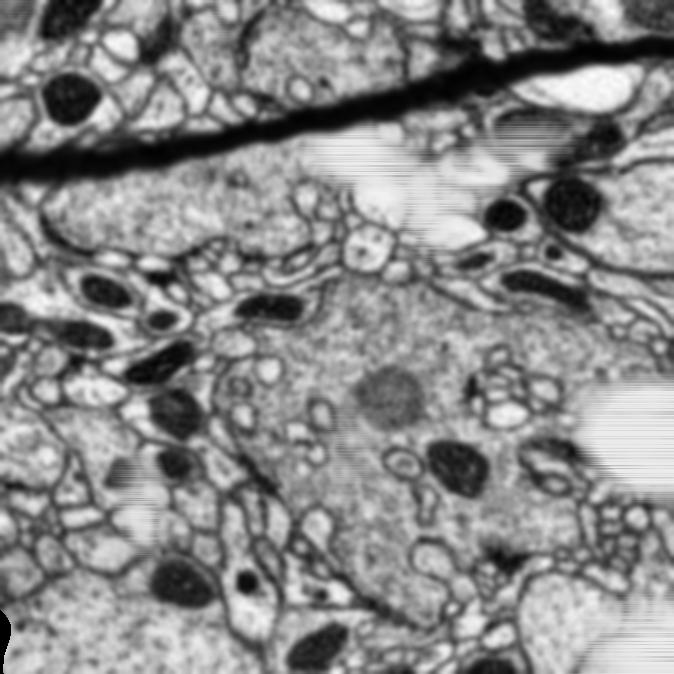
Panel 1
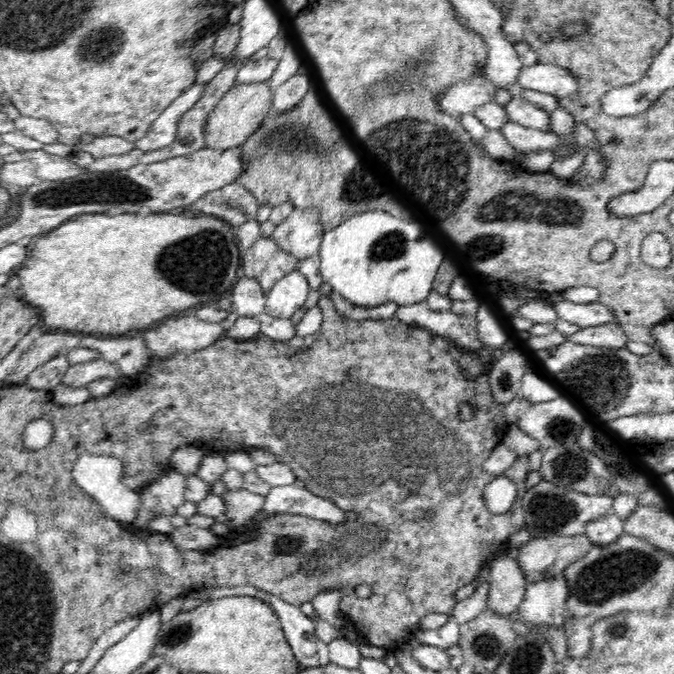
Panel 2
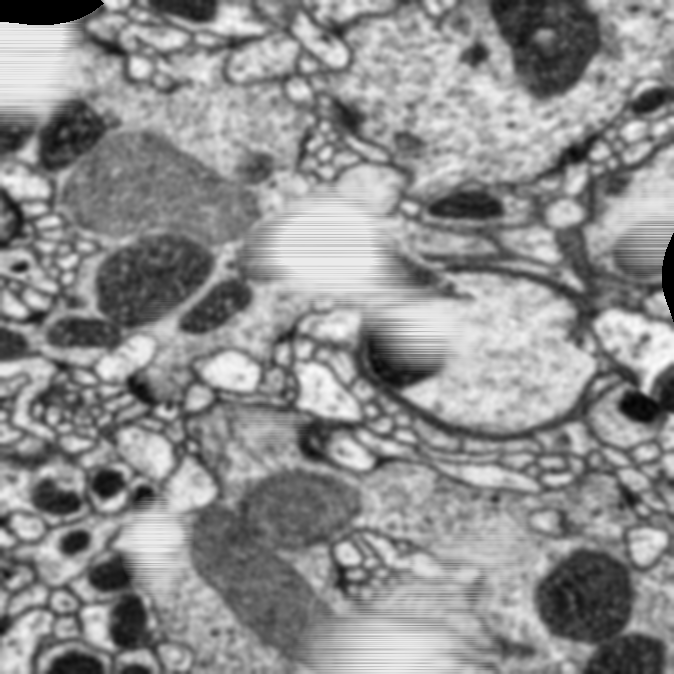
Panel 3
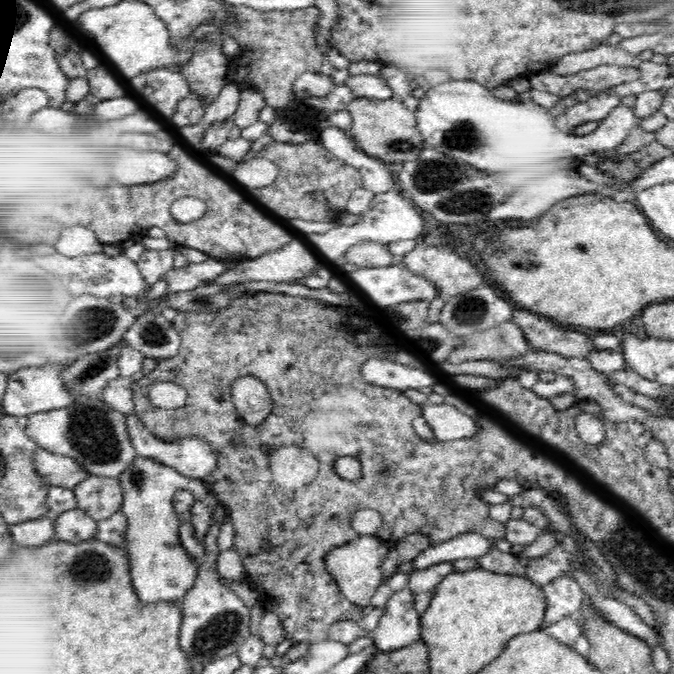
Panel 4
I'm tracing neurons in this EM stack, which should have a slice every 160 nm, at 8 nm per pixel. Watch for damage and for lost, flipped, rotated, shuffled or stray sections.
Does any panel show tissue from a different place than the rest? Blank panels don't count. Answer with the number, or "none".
none

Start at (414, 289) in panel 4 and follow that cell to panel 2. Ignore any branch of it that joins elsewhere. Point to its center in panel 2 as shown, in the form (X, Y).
(291, 293)

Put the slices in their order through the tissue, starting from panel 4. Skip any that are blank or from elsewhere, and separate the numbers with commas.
4, 1, 2, 3

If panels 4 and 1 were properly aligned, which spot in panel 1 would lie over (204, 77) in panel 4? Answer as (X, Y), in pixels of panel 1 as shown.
(283, 89)

